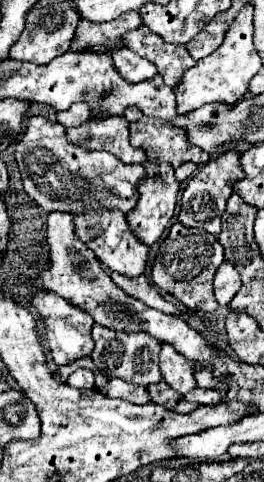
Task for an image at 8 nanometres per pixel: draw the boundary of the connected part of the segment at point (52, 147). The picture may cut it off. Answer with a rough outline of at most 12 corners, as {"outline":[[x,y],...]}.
{"outline":[[30,116],[16,162],[46,212],[122,210],[144,166]]}

